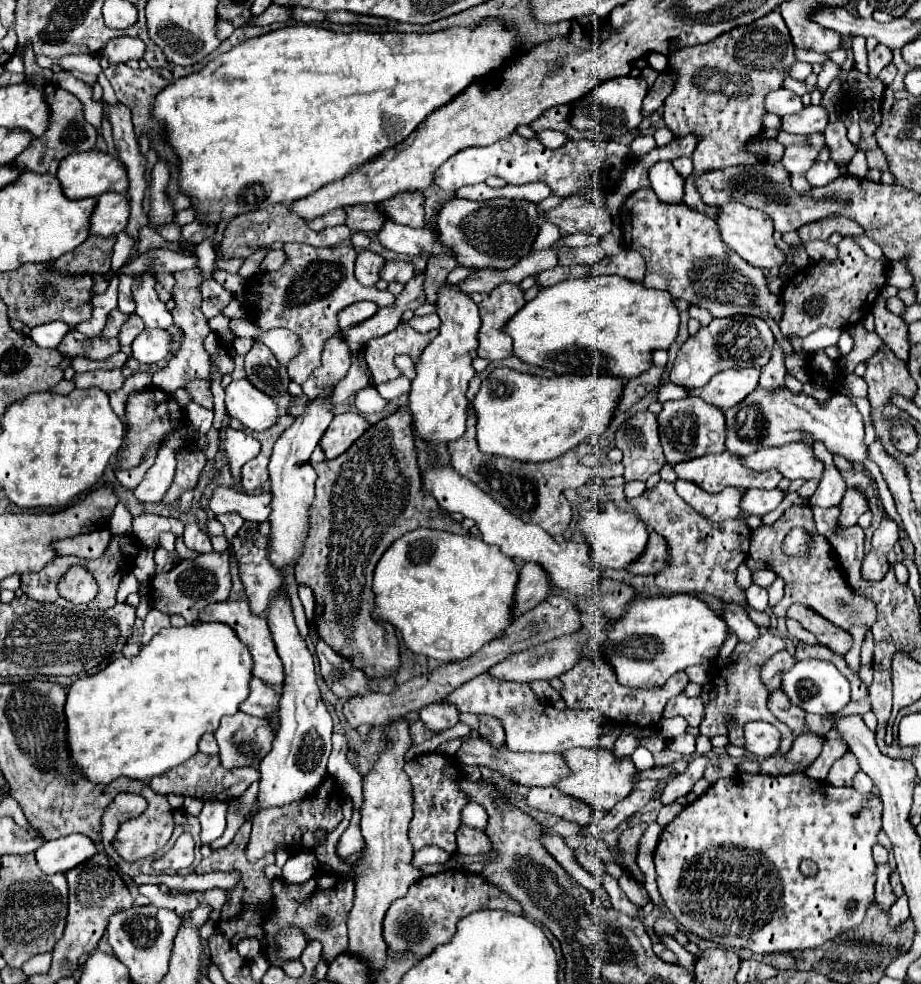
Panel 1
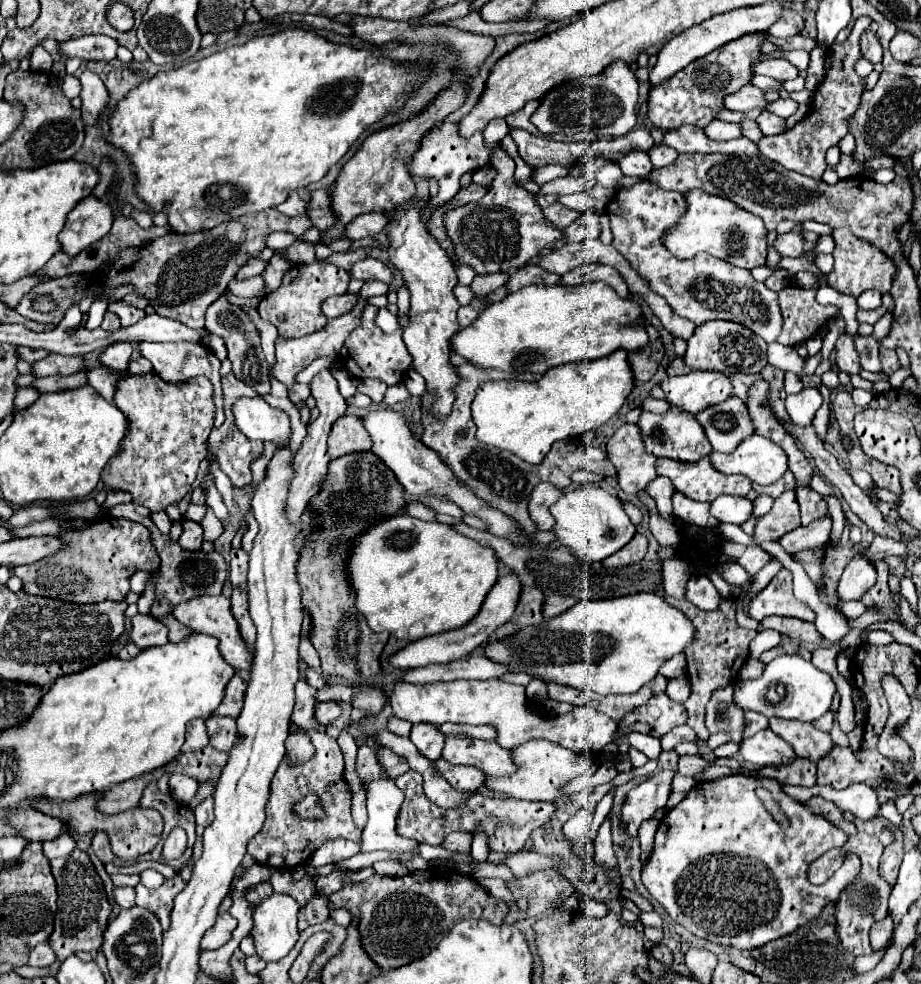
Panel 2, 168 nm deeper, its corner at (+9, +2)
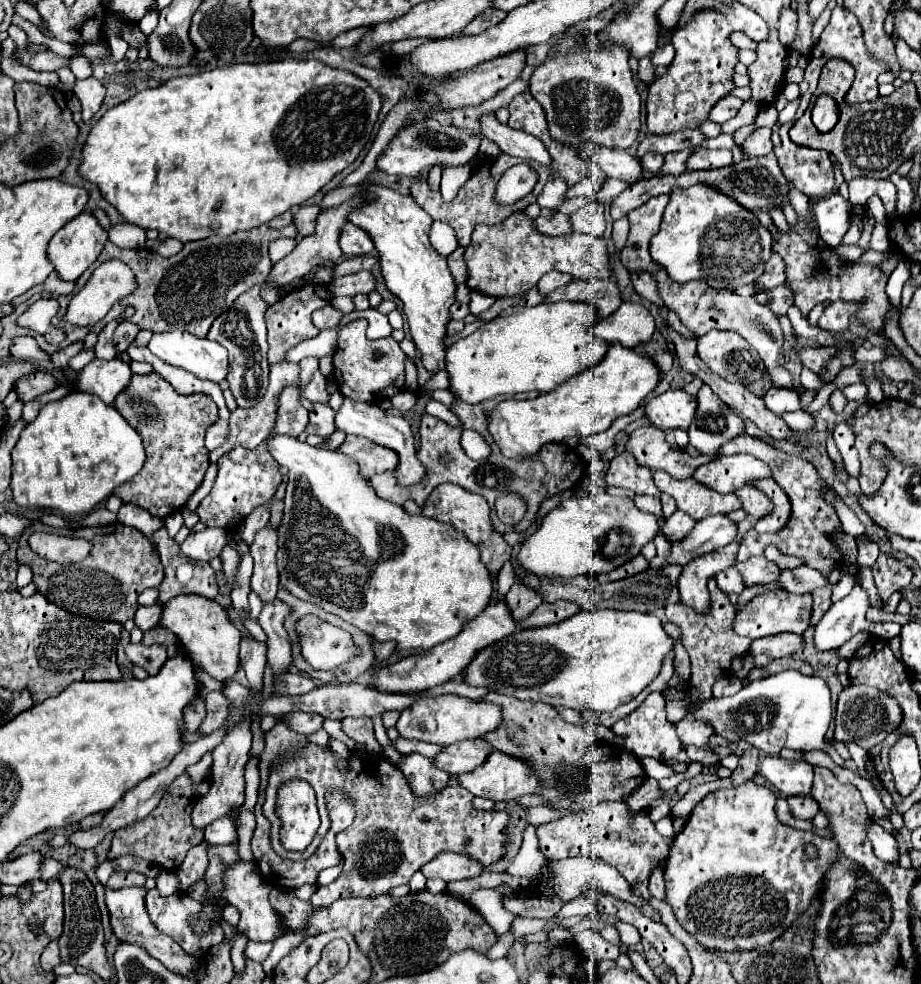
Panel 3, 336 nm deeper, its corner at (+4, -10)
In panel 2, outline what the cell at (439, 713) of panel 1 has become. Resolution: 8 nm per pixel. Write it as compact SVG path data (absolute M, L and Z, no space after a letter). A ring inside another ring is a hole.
M415 724L409 738L417 746L419 754L423 754L427 760L435 762L435 760L441 758L445 736L435 726L431 726L431 724Z

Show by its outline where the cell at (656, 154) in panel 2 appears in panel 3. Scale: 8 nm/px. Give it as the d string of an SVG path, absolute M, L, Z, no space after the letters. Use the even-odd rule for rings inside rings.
M646 154L642 160L642 166L652 172L652 174L658 174L662 170L662 164L664 164L664 156L662 154Z

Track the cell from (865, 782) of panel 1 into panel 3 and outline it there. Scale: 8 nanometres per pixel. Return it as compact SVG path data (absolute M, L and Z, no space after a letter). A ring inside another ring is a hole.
M868 820L866 832L868 832L868 840L872 842L874 852L876 852L876 856L880 860L884 860L884 862L898 862L898 844L896 844L896 838L890 832L886 832L874 820Z

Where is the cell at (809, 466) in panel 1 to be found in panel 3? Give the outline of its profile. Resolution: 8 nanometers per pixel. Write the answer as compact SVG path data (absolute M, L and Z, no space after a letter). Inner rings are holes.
M736 454L736 456L720 456L714 462L702 464L694 476L698 482L706 484L708 488L728 494L736 492L738 488L762 480L762 478L772 478L770 466L760 462L758 458L750 454Z

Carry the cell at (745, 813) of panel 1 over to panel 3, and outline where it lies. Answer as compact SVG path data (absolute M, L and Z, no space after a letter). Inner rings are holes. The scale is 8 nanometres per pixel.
M754 780L742 784L742 786L736 786L736 788L730 788L730 790L716 790L712 794L708 794L690 814L690 818L686 820L684 828L674 836L674 842L670 846L670 852L668 852L668 858L666 858L666 868L664 868L664 882L666 882L666 902L672 906L674 910L674 916L676 920L680 922L680 926L692 934L698 944L702 944L704 948L708 950L720 950L720 952L738 952L738 950L754 950L754 948L760 948L760 946L768 946L772 944L776 938L780 938L812 904L814 898L820 898L822 896L822 890L824 890L824 880L826 880L826 872L830 872L830 868L834 866L834 862L838 860L838 854L840 854L840 848L838 844L832 840L832 838L822 838L814 832L802 832L802 830L794 830L790 826L784 826L778 816L776 816L776 810L774 810L774 804L776 804L778 796L766 788L766 786L760 786L756 784ZM806 842L812 842L816 848L818 848L818 858L816 860L808 860L804 856L804 844Z

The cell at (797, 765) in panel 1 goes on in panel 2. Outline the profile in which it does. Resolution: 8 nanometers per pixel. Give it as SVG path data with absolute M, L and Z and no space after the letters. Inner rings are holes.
M795 758L795 762L781 768L769 766L757 772L767 778L777 778L779 782L793 786L815 786L817 780L817 766L811 760L801 760L801 758Z

